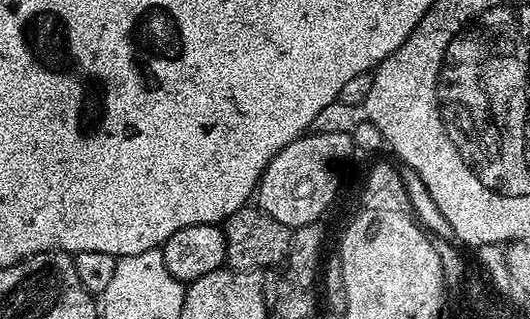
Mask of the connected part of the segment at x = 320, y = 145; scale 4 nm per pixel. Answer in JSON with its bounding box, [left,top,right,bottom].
[254,133,354,229]

